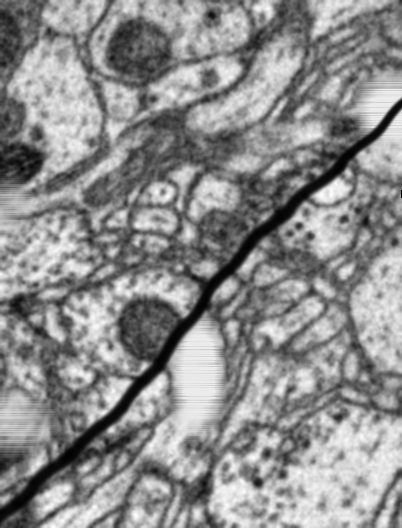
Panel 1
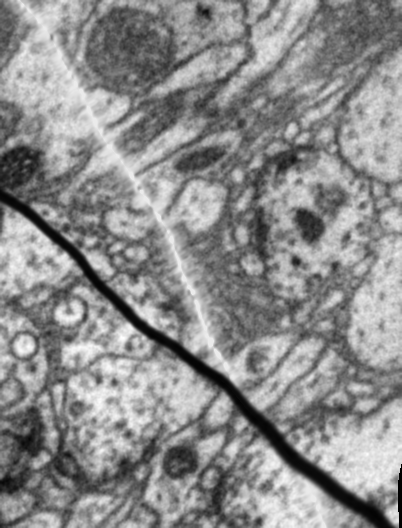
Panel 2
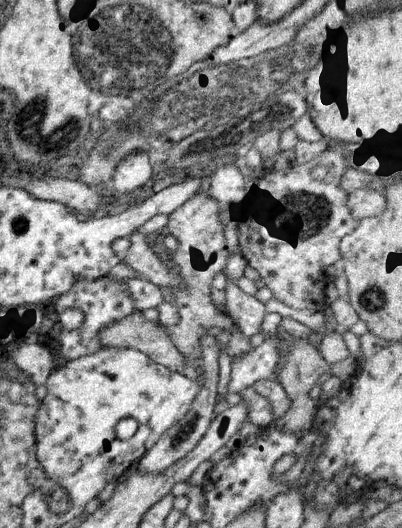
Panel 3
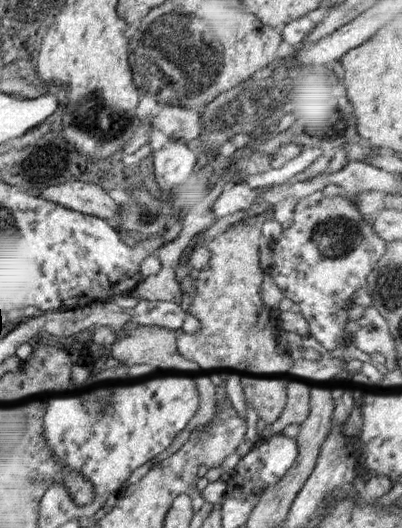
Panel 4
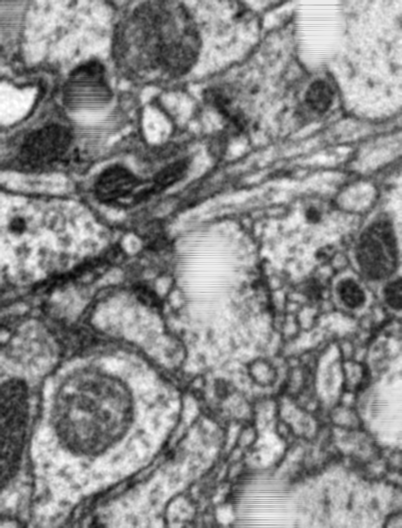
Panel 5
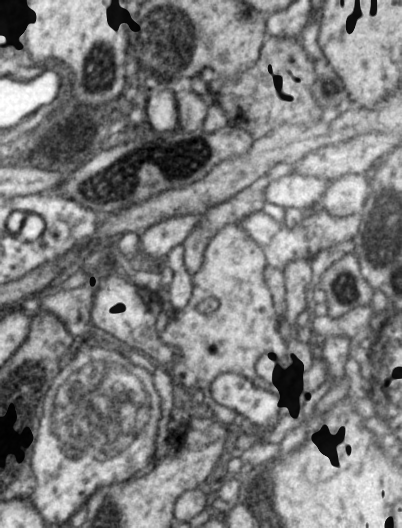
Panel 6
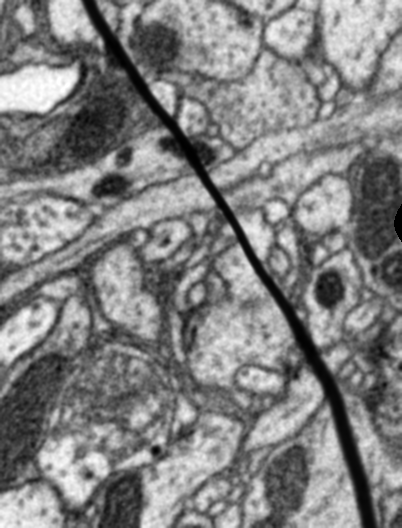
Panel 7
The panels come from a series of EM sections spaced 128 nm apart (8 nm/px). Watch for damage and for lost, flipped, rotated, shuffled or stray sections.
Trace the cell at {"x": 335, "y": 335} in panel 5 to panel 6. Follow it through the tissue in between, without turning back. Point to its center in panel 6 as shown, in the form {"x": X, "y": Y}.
{"x": 358, "y": 320}

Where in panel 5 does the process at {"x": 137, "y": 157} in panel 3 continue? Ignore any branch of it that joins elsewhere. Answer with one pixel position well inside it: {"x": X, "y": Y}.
{"x": 156, "y": 127}

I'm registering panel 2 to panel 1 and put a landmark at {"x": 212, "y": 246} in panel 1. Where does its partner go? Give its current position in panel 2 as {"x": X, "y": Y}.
{"x": 189, "y": 243}

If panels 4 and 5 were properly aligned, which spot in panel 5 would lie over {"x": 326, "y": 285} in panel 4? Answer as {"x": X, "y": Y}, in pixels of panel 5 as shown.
{"x": 308, "y": 261}

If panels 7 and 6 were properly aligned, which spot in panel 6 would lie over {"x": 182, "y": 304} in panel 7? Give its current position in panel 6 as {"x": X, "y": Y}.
{"x": 175, "y": 307}

